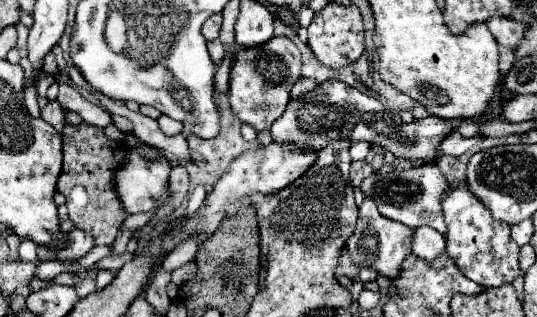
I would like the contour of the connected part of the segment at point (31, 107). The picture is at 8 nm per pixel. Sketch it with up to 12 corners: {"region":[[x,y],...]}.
{"region":[[28,86],[24,90],[24,102],[32,116],[40,116],[36,88]]}

